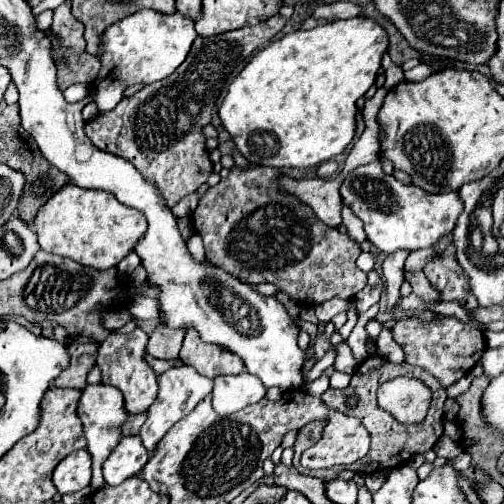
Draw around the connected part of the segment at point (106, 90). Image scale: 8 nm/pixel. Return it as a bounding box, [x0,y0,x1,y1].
[90,10,196,112]

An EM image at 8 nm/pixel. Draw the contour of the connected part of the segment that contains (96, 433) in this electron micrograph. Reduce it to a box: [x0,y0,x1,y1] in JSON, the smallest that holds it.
[78,384,128,490]

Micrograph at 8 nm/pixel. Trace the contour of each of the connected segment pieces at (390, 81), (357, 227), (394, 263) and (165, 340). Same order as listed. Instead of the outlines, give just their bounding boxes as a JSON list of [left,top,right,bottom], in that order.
[[382,54,406,90],[342,204,366,244],[384,250,408,312],[148,322,186,358]]

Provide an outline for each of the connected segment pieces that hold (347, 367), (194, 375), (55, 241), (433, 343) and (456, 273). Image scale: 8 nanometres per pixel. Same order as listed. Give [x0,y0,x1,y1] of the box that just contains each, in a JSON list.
[[334,341,359,374],[140,365,212,454],[34,182,146,270],[392,316,486,386],[424,246,478,310]]

